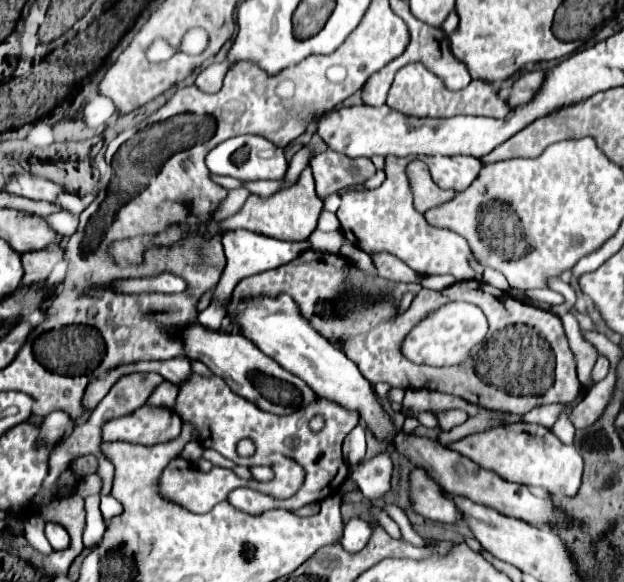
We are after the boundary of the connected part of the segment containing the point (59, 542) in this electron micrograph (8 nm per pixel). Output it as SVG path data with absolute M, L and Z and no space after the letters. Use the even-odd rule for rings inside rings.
M46 522L44 534L46 534L46 538L48 538L48 542L50 542L50 546L54 550L66 550L70 546L68 532L60 524L56 524L56 522Z

